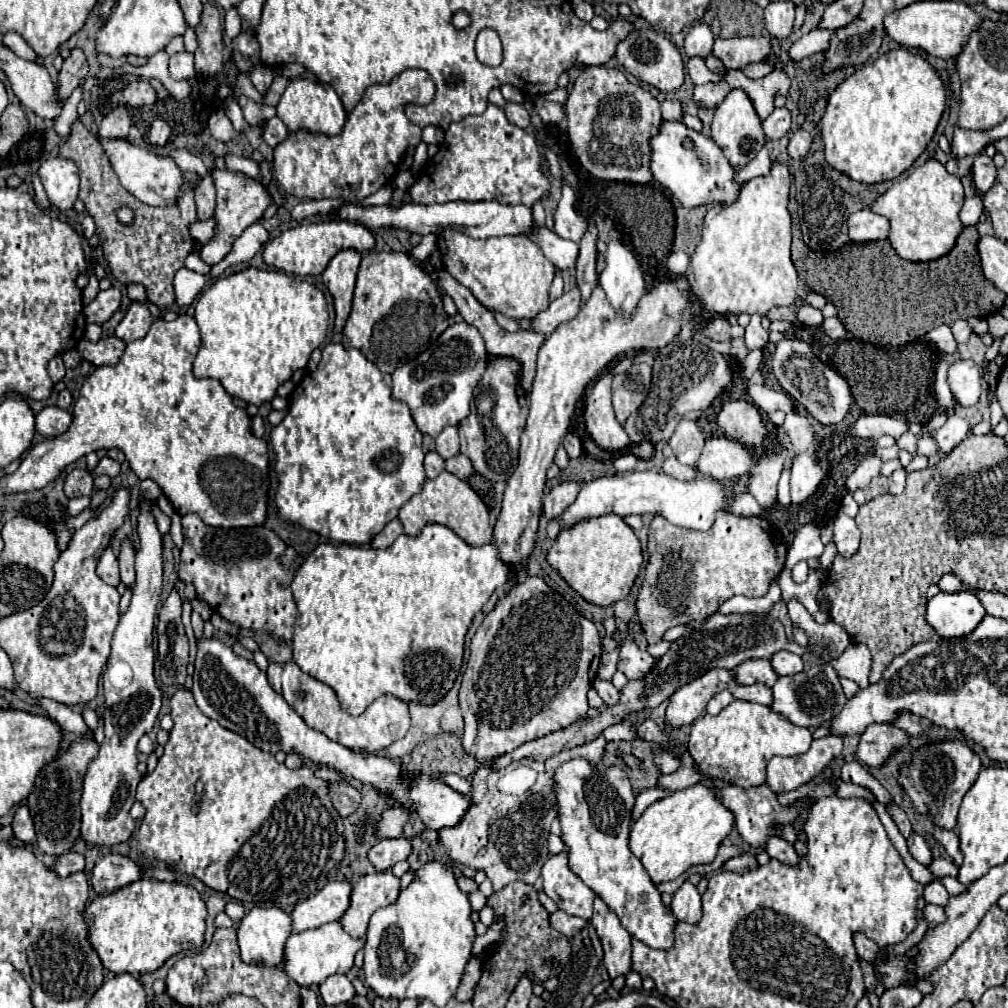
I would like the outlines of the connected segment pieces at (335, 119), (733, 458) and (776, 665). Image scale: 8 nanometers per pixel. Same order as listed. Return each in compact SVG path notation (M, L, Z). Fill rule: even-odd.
M295 77L289 81L289 85L277 105L277 117L287 125L289 131L297 131L303 127L309 131L325 133L325 135L337 135L345 125L347 111L331 85L311 81L305 77Z
M709 437L705 441L705 447L701 451L701 457L697 461L697 469L699 473L707 475L707 477L713 477L717 481L733 481L735 477L743 477L749 473L749 469L753 467L753 455L751 451L741 445L739 441L733 441L733 439L727 439L727 437Z
M777 651L771 657L771 665L777 675L795 675L803 671L803 661L799 655L789 653L789 651Z

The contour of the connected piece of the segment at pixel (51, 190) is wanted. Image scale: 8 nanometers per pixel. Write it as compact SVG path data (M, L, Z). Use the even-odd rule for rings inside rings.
M53 157L41 163L37 171L51 205L65 211L77 201L79 191L79 169L71 159Z

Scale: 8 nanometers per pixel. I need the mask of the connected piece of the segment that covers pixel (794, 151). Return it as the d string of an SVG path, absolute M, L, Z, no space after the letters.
M797 129L791 135L787 151L789 151L789 155L791 155L793 161L801 161L809 153L811 145L813 145L813 135L809 131L805 131L805 129Z

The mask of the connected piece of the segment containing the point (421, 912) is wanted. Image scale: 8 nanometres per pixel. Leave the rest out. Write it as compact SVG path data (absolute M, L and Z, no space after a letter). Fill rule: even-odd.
M427 861L415 871L407 889L403 889L395 903L375 911L365 935L365 983L379 997L393 999L429 999L437 1007L445 1007L457 993L465 965L473 957L475 925L471 921L471 905L467 893L457 885L455 869L443 861ZM389 929L395 929L407 951L407 969L397 973L383 973L379 947Z

